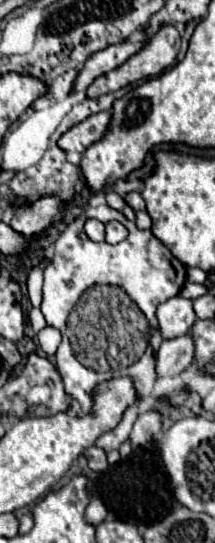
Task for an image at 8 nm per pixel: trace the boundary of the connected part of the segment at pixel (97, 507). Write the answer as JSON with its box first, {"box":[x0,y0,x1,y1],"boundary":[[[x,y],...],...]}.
{"box":[86,497,108,525],"boundary":[[[92,497],[92,501],[88,503],[88,509],[86,509],[86,519],[88,519],[88,523],[98,525],[100,521],[104,521],[104,519],[106,519],[106,515],[108,515],[108,511],[106,511],[106,507],[104,507],[102,499]]]}

